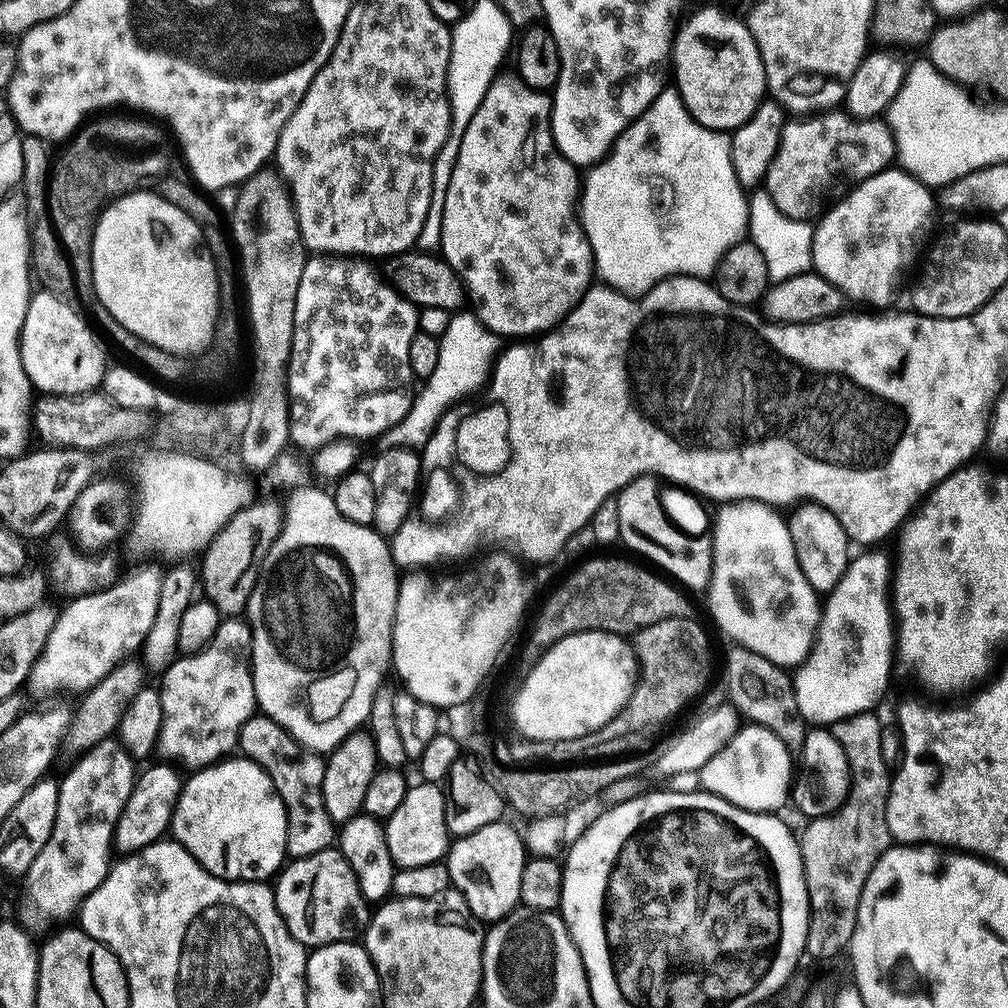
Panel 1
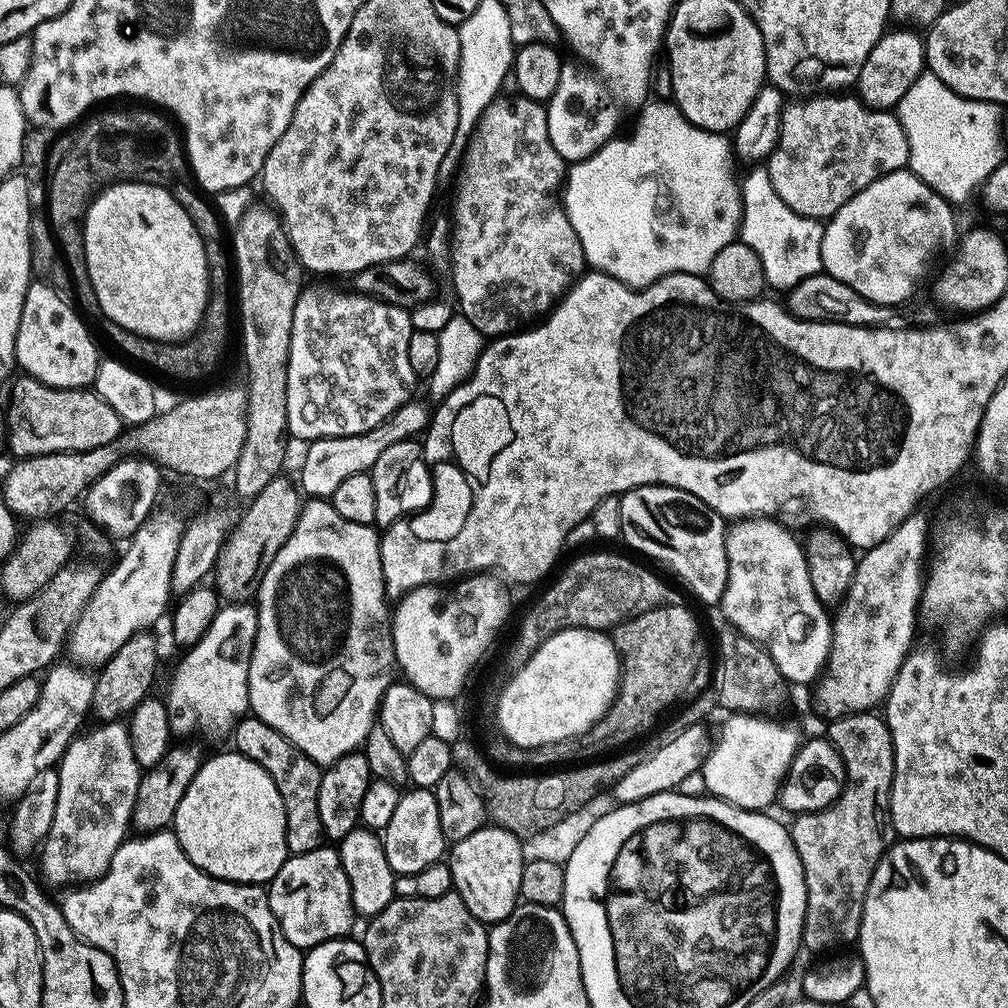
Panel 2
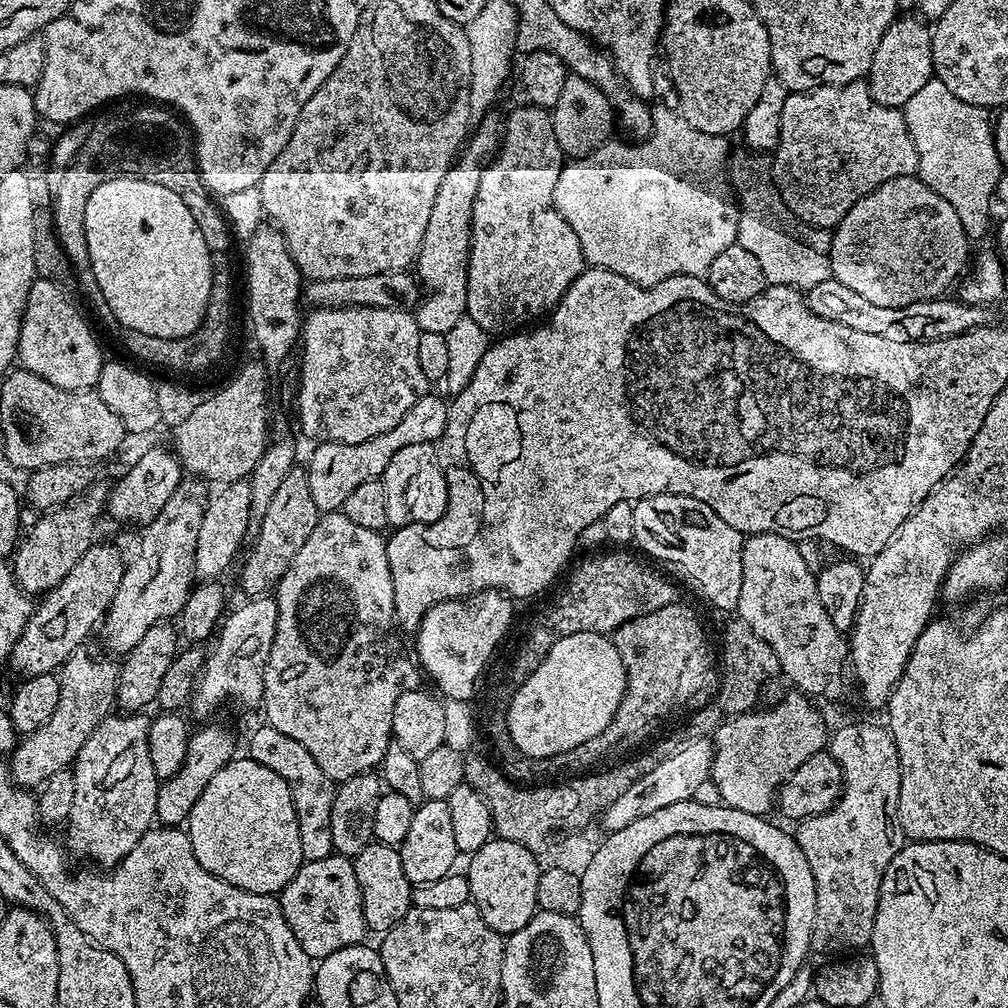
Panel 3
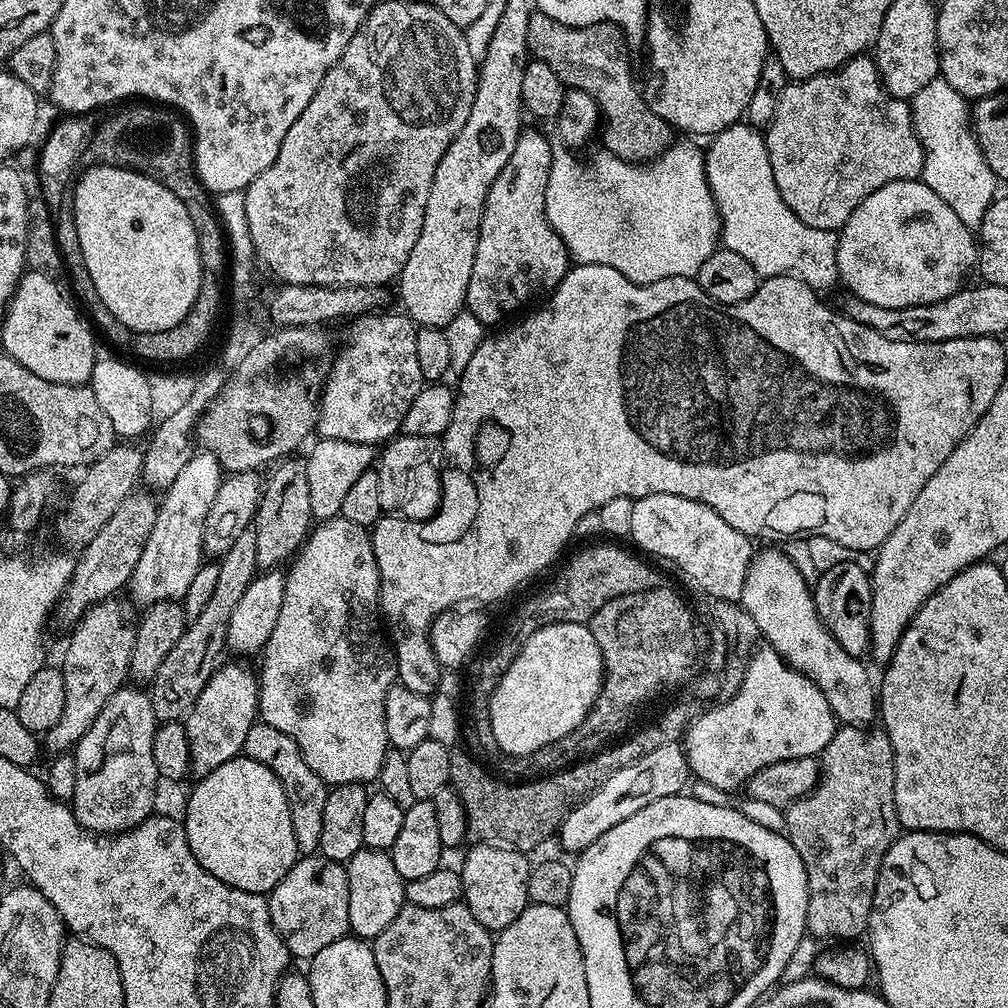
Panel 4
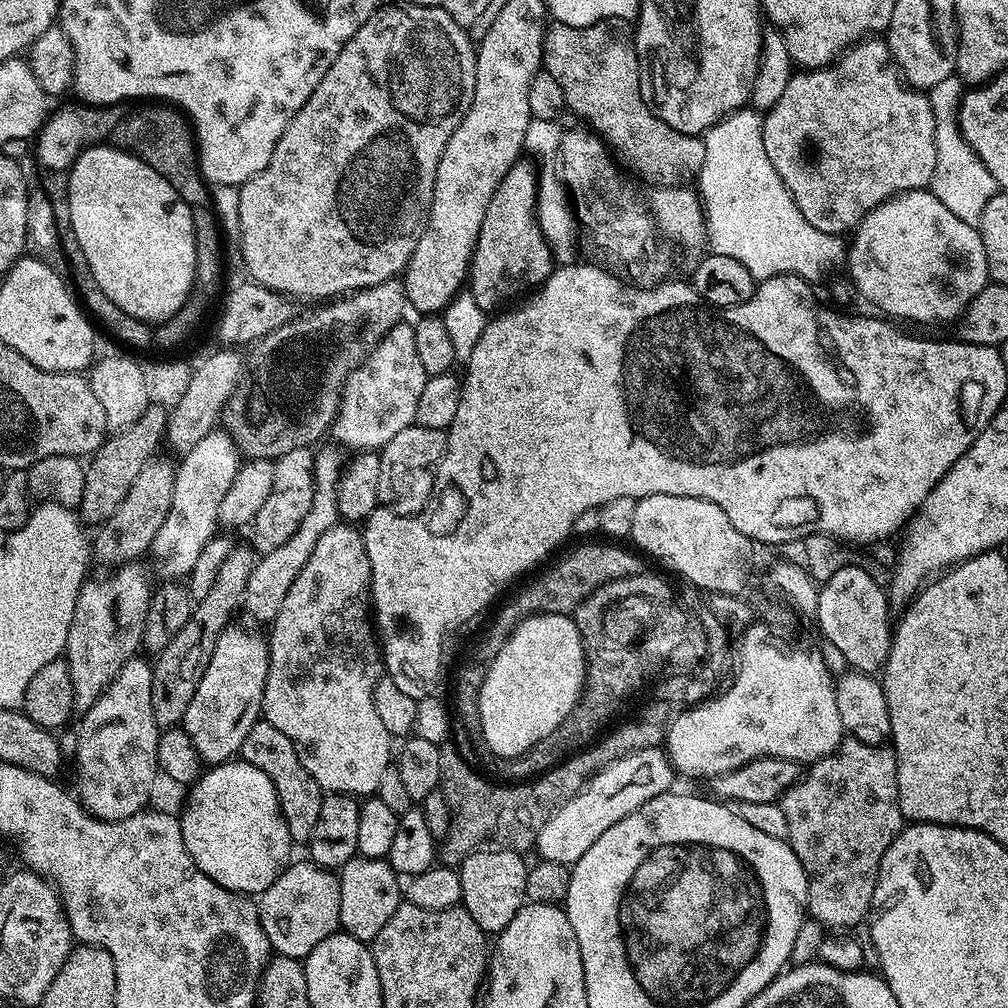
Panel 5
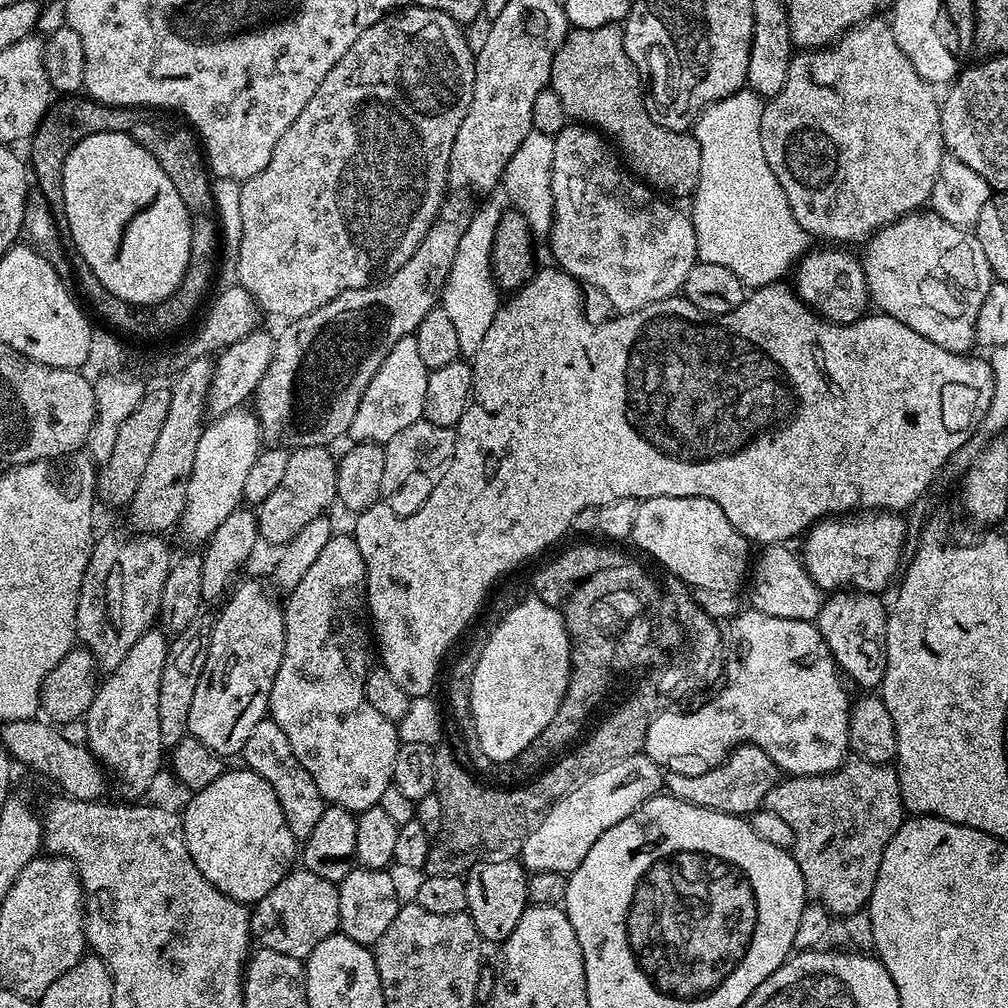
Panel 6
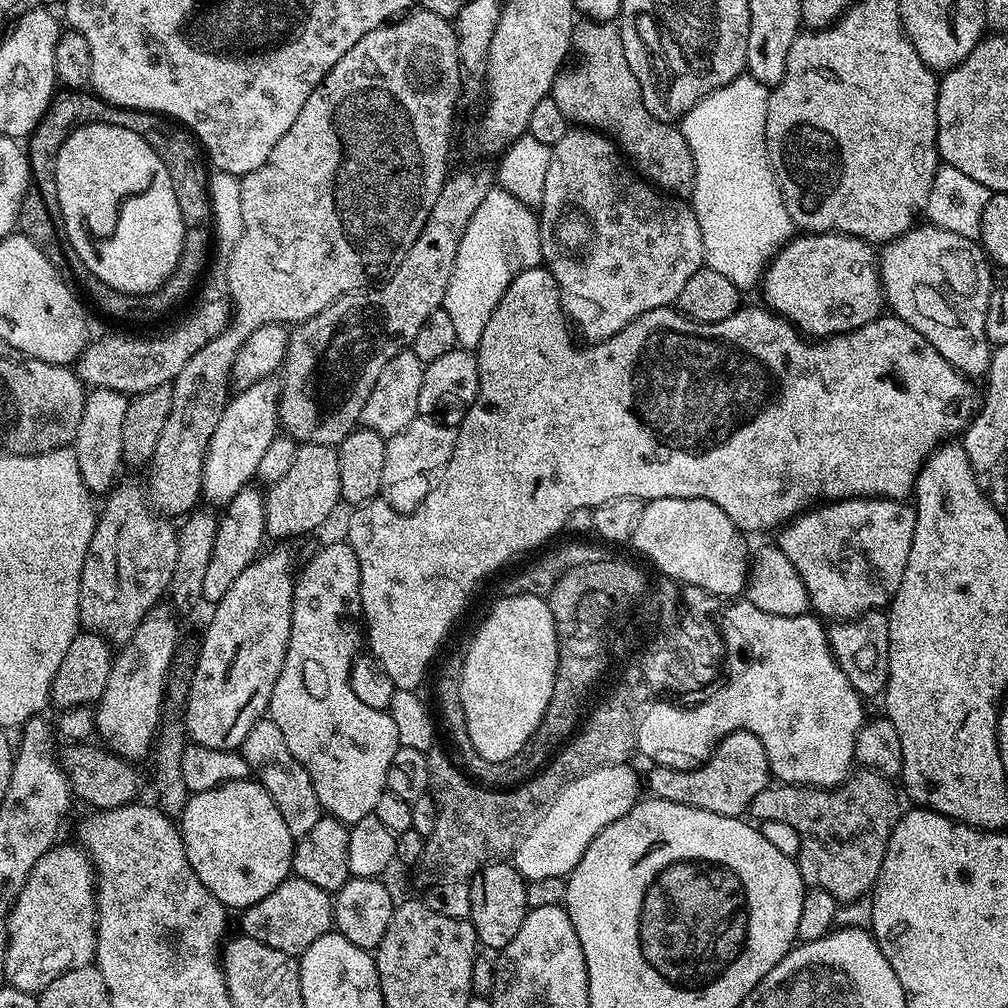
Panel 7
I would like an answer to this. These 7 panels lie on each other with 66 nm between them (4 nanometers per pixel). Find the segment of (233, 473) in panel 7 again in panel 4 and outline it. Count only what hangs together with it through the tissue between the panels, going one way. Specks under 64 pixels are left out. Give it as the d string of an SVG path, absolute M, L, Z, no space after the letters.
M202 450L182 466L181 473L163 491L157 505L154 527L141 548L141 556L126 585L126 592L132 595L133 605L147 606L156 601L183 599L204 562L205 516L223 477L217 457Z

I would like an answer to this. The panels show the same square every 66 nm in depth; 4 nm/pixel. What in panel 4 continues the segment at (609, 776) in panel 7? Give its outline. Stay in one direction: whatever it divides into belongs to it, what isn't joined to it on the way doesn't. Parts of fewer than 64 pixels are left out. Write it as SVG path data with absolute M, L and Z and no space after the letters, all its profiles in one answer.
M679 743L658 746L658 750L650 750L650 754L638 758L638 762L606 778L604 784L569 811L558 825L561 846L573 854L583 852L602 834L606 834L606 830L618 826L618 822L624 822L626 818L630 818L630 814L638 814L642 806L650 806L650 802L658 802L658 798L681 795L689 780L688 755L684 753Z

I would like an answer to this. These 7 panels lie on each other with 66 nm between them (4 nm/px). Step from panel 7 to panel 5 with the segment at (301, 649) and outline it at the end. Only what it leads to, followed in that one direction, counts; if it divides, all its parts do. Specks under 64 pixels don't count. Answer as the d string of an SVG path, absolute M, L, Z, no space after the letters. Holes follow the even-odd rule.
M338 522L330 530L326 530L326 534L322 534L322 538L318 538L318 546L314 546L314 550L318 550L318 574L326 574L326 578L324 578L326 590L318 594L318 604L316 604L318 608L314 612L310 610L310 618L314 618L316 626L314 628L302 628L302 632L270 634L274 637L274 642L268 642L268 673L266 674L266 686L264 687L262 716L263 719L270 722L270 726L278 726L278 730L282 730L282 734L286 734L286 738L290 738L294 742L294 750L298 750L298 759L301 760L302 766L306 766L310 778L314 778L314 782L318 782L321 790L328 794L343 794L357 798L368 798L375 793L378 782L382 782L382 774L386 774L386 770L390 766L390 761L394 756L393 737L389 736L386 726L382 726L382 722L378 718L378 710L374 710L374 686L385 675L386 669L382 650L374 650L374 645L378 643L378 636L374 631L374 622L364 622L364 619L370 615L370 597L372 594L370 558L366 558L366 546L364 545L364 537L361 529L348 522ZM356 648L362 648L362 664L356 664L356 660L352 664L352 658L348 658L348 656L352 656L352 652L356 652ZM348 686L354 688L354 692L358 688L362 690L360 692L362 694L360 696L362 702L332 702L336 696L342 700L344 698L344 688L348 688Z

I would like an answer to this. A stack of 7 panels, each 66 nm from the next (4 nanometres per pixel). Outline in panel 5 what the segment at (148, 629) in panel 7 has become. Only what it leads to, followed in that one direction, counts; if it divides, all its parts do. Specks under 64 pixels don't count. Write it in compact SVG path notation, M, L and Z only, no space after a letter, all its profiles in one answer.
M141 658L128 660L118 670L118 674L108 683L104 693L83 713L78 725L80 737L74 757L80 771L80 792L78 799L84 809L100 820L121 820L145 811L149 807L144 797L144 740L158 740L162 729L154 720L151 706L151 686L153 665Z

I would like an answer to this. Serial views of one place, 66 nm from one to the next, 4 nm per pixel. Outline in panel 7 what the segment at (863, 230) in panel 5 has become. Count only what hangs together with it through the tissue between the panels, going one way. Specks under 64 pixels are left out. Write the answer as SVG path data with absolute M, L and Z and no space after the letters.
M931 222L922 224L914 226L896 240L887 241L879 253L880 281L887 307L891 315L914 326L914 330L918 330L918 334L922 334L922 338L926 338L926 342L930 342L930 346L934 346L934 350L938 350L952 368L969 378L987 377L994 349L986 334L986 306L994 291L993 265L973 237L942 230Z

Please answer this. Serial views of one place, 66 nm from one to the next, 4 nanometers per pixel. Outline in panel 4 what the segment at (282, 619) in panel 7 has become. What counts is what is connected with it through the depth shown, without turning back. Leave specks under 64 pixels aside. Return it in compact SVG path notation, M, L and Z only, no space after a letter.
M247 663L224 664L211 673L205 688L198 694L197 700L187 712L183 721L184 732L188 735L188 746L190 752L190 772L193 777L208 776L218 766L230 762L244 751L246 742L246 730L250 730L252 724L258 720L258 676L255 671L247 668Z

